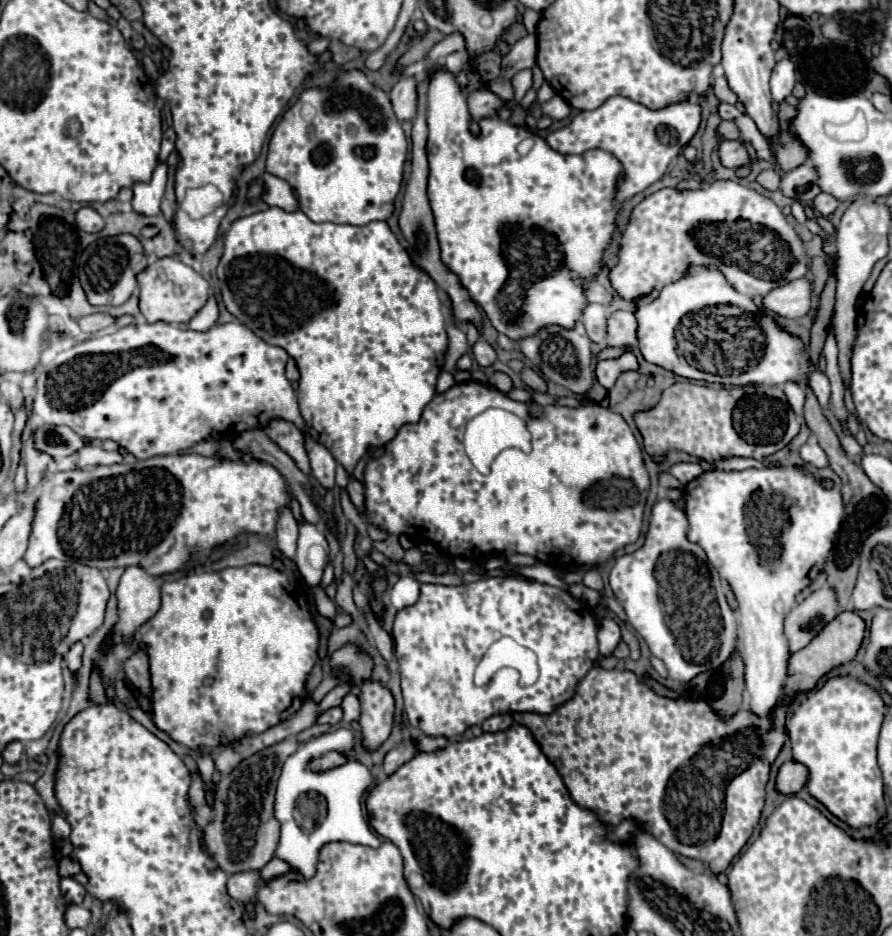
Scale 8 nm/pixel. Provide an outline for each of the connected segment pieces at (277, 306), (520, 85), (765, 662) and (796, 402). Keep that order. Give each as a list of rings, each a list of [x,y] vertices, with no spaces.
[[[268,208],[264,212],[256,212],[246,218],[238,218],[232,222],[230,230],[224,234],[224,254],[218,262],[216,276],[220,282],[220,294],[226,310],[244,326],[248,326],[258,338],[272,346],[284,348],[294,360],[300,370],[300,384],[298,384],[298,406],[300,414],[306,420],[306,434],[320,442],[328,452],[334,456],[338,464],[352,474],[356,462],[364,458],[372,448],[380,448],[388,444],[396,432],[404,424],[416,424],[422,416],[424,406],[436,394],[436,378],[444,366],[444,356],[448,348],[448,334],[446,334],[446,320],[442,314],[442,302],[438,298],[436,282],[424,274],[424,270],[412,266],[408,252],[400,246],[398,238],[390,230],[386,222],[370,222],[364,226],[352,224],[334,224],[334,222],[312,222],[302,210],[284,212],[282,208]]]
[[[531,69],[521,70],[512,78],[514,98],[511,102],[508,103],[510,110],[513,110],[515,107],[520,105],[521,100],[523,99],[527,91],[532,87],[532,84],[533,74]]]
[[[780,466],[780,468],[748,468],[740,472],[708,470],[686,484],[684,512],[688,518],[688,540],[702,546],[720,578],[724,578],[738,600],[740,610],[740,642],[742,658],[746,666],[746,706],[758,716],[766,716],[774,710],[783,687],[788,668],[788,642],[784,636],[784,616],[796,604],[796,596],[804,590],[824,566],[828,552],[832,550],[842,516],[840,490],[826,490],[804,468]]]
[[[786,382],[784,384],[784,394],[794,410],[796,416],[802,414],[802,406],[804,406],[804,386],[798,382]]]

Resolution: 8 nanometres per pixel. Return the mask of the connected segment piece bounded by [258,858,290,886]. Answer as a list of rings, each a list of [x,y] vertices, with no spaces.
[[[272,858],[262,870],[260,870],[260,880],[258,880],[258,886],[262,886],[264,882],[270,882],[272,878],[278,878],[282,874],[290,872],[290,866],[284,862],[284,860],[278,860],[278,858]]]

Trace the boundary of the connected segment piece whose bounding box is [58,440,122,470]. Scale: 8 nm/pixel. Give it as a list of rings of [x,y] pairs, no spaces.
[[[86,440],[76,454],[58,460],[58,470],[74,470],[74,468],[88,468],[88,466],[116,464],[116,462],[122,462],[120,452],[108,452],[102,446],[96,446],[90,440]]]

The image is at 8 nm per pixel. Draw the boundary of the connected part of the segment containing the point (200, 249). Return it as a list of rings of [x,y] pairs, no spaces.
[[[224,204],[224,206],[222,206],[222,208],[218,208],[216,212],[212,212],[212,214],[204,216],[204,218],[200,218],[200,220],[192,220],[192,218],[188,218],[188,214],[186,214],[186,212],[182,212],[182,210],[180,210],[180,206],[178,206],[176,216],[174,216],[174,232],[176,232],[178,244],[180,244],[180,246],[184,246],[184,250],[186,250],[186,252],[190,252],[190,254],[194,254],[194,252],[204,254],[204,252],[214,244],[216,234],[218,234],[220,220],[224,218],[226,210],[228,210],[228,208],[226,208],[226,204]]]

